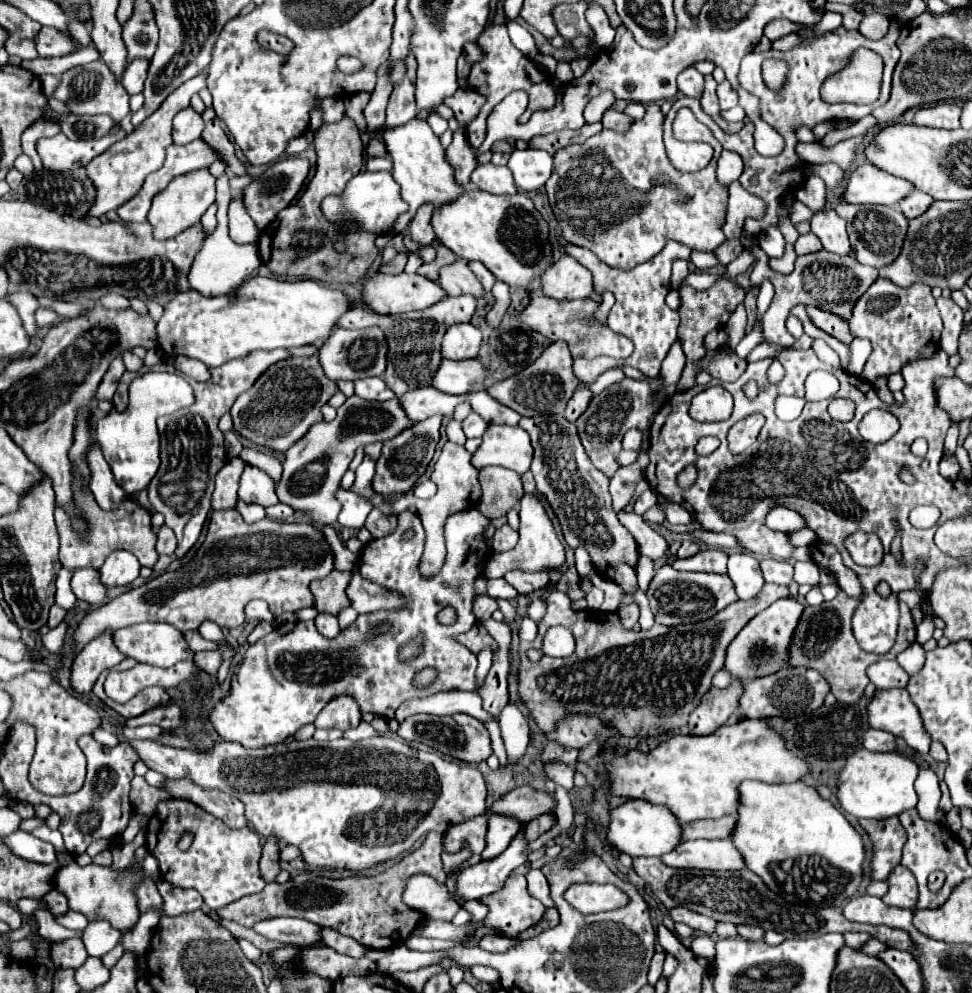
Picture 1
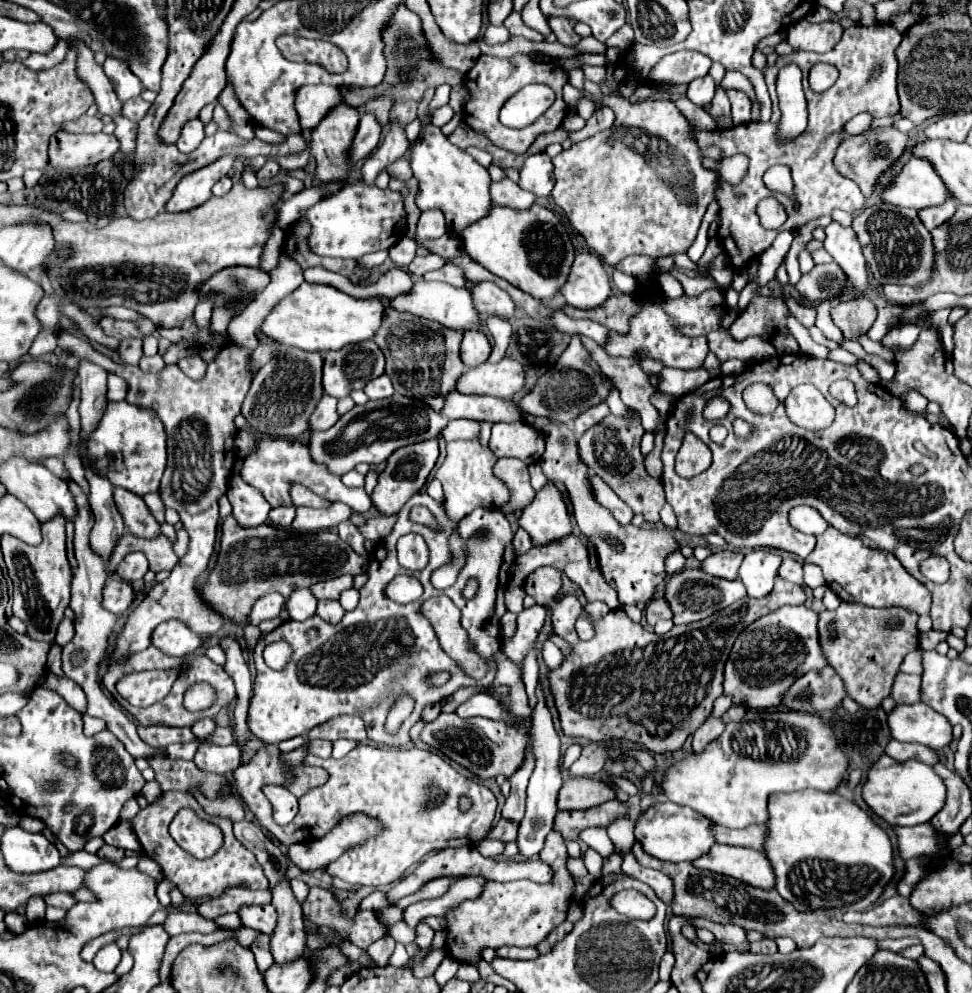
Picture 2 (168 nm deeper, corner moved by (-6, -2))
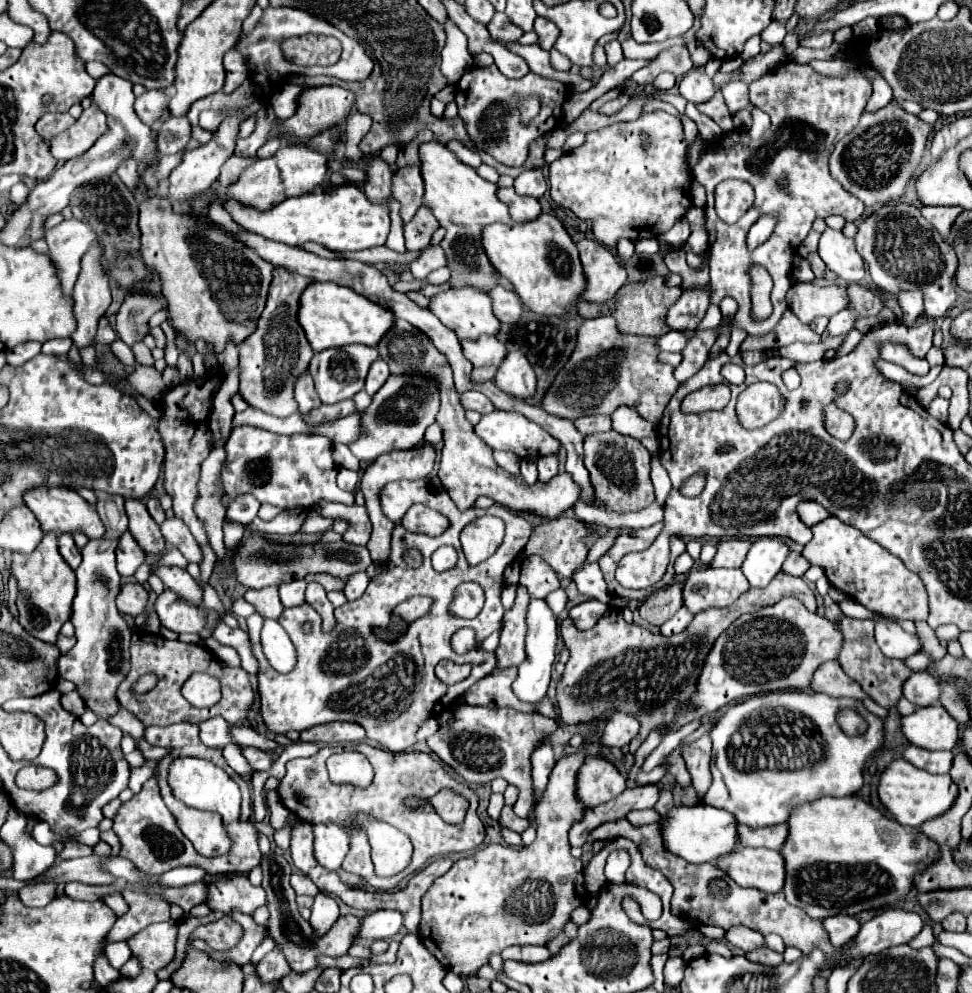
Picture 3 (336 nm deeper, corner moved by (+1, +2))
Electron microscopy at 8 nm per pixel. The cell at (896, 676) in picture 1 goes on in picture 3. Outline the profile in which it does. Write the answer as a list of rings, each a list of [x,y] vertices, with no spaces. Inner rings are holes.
[[[927,671],[911,673],[903,683],[903,697],[917,707],[933,705],[941,695],[941,687],[933,675]]]

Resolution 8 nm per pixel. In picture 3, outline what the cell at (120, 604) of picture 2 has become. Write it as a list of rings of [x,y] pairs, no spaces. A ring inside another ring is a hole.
[[[125,583],[117,595],[117,609],[125,615],[141,615],[147,605],[147,591],[139,583]]]

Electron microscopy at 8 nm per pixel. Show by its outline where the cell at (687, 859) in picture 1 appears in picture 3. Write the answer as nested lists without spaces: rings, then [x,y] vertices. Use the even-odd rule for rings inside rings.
[[[737,847],[717,857],[715,865],[723,869],[737,885],[755,887],[765,893],[781,891],[785,869],[779,851]]]

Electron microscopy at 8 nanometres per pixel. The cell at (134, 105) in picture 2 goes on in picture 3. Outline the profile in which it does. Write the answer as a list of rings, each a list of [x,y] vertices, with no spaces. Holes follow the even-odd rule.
[[[145,91],[143,95],[139,95],[135,99],[133,109],[135,109],[137,117],[143,123],[153,125],[167,111],[167,103],[169,103],[167,93],[163,93],[163,91]]]

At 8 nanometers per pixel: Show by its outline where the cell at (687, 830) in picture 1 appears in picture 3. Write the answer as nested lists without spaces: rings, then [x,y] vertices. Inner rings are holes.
[[[785,823],[771,827],[757,827],[757,829],[737,825],[737,837],[743,847],[767,847],[779,851],[785,841]]]

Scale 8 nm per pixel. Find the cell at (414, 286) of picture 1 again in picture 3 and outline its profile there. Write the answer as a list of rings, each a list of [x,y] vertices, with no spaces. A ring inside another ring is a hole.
[[[463,285],[463,287],[451,287],[443,293],[437,293],[435,297],[429,299],[427,307],[443,325],[455,331],[459,339],[477,339],[479,335],[495,335],[499,331],[499,321],[493,317],[491,301],[489,295],[481,289],[475,289],[473,285]]]

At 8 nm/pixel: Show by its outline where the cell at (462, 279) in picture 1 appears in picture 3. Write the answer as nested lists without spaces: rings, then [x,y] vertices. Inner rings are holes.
[[[493,287],[489,291],[489,297],[493,301],[493,313],[501,323],[517,323],[521,319],[521,305],[517,303],[517,293],[503,287]]]

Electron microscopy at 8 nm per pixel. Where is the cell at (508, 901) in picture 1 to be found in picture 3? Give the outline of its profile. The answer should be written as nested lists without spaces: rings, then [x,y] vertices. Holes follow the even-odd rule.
[[[583,751],[561,757],[557,761],[549,777],[545,797],[541,797],[533,813],[537,817],[537,839],[531,845],[521,849],[505,845],[483,847],[473,855],[455,861],[453,867],[445,875],[435,879],[429,891],[423,895],[423,917],[419,937],[445,969],[457,975],[473,975],[481,965],[487,963],[487,957],[491,953],[501,953],[501,949],[505,947],[545,945],[563,929],[563,925],[569,921],[569,913],[587,901],[589,893],[585,891],[583,864],[580,859],[571,855],[567,841],[569,827],[583,813],[581,803],[573,797],[573,781],[583,761]]]

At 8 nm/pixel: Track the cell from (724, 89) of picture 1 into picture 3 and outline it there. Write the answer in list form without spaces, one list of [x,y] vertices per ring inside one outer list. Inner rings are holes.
[[[741,81],[729,83],[727,87],[721,89],[721,93],[723,93],[723,99],[725,99],[725,103],[727,103],[727,107],[729,107],[731,113],[737,113],[737,111],[745,109],[747,105],[751,105],[751,103],[749,103],[747,85],[741,83]]]

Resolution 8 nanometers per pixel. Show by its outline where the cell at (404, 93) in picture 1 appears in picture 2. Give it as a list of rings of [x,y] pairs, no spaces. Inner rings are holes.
[[[396,123],[388,125],[390,129],[386,131],[384,143],[364,161],[362,167],[362,177],[366,185],[374,185],[376,177],[388,169],[388,165],[392,165],[398,157],[402,157],[408,149],[408,141],[404,135],[404,129]]]

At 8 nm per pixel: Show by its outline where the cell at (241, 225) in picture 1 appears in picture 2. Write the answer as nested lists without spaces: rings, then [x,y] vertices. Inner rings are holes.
[[[246,161],[246,163],[244,163],[244,169],[242,169],[242,181],[244,181],[244,185],[246,185],[246,187],[250,187],[250,189],[258,187],[258,179],[256,179],[256,171],[252,169],[250,161]]]

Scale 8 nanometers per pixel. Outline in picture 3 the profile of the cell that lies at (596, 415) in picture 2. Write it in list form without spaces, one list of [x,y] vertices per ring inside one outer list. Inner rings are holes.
[[[585,415],[585,417],[575,419],[573,423],[581,435],[611,431],[611,419],[607,415]]]

